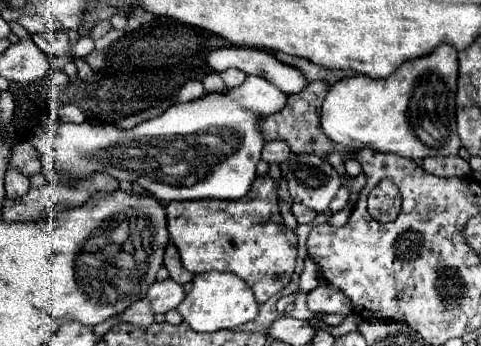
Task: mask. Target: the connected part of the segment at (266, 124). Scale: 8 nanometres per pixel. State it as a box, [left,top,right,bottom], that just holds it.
[259,81,331,155]

